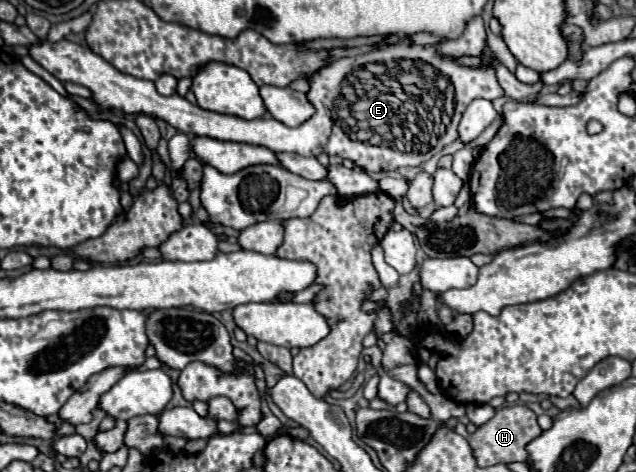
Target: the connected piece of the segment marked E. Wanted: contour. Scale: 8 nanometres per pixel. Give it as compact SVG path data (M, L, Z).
M475 16L467 22L461 38L447 40L437 46L409 46L407 58L401 60L393 60L391 52L385 50L373 50L361 54L359 58L345 56L331 60L319 68L319 72L309 76L307 100L311 100L315 114L297 128L289 128L271 117L239 120L239 116L203 110L179 94L161 96L151 80L127 76L107 64L107 60L91 52L87 46L69 40L59 40L53 44L39 40L37 44L29 46L29 56L57 80L87 86L93 92L93 102L105 112L143 112L163 118L167 124L185 134L257 144L273 152L295 152L301 156L319 156L321 152L339 154L341 158L363 166L371 174L379 170L397 170L403 166L421 166L441 148L457 140L457 124L471 100L485 98L493 102L495 98L505 96L495 76L495 64L467 68L455 62L461 56L483 58L487 52L485 40L487 34L483 20L481 16Z

